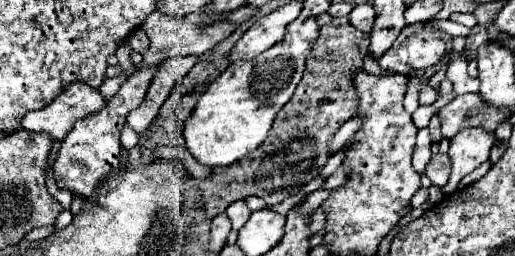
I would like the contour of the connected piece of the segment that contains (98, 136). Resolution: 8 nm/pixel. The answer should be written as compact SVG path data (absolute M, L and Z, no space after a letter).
M158 64L136 70L120 86L120 90L110 98L110 102L100 112L90 114L74 124L74 128L62 140L58 160L54 164L54 180L56 180L58 188L64 188L64 190L70 190L82 198L88 198L94 192L94 188L98 186L98 182L102 180L102 176L120 168L120 152L122 152L120 132L122 132L122 126L126 122L128 112L142 104L146 90L150 86L150 80L156 74L156 70L158 70Z

